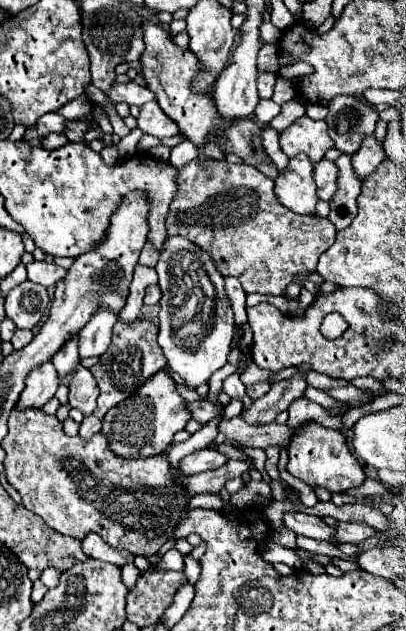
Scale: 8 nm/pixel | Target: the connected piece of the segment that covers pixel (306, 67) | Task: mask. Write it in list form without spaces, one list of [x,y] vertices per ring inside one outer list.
[[[296,62],[291,65],[281,65],[278,74],[286,79],[292,79],[294,77],[311,74],[314,72],[314,68],[306,62]]]

